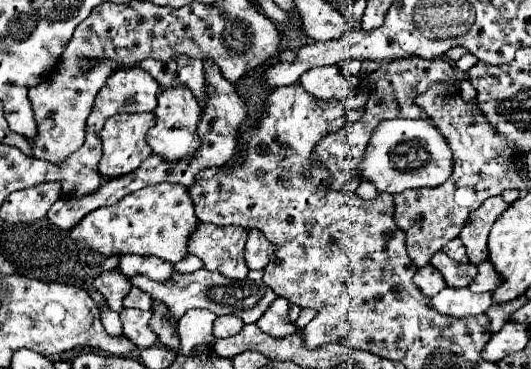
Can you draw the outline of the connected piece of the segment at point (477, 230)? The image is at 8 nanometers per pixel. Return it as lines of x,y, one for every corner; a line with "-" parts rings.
500,195
498,197
490,197
486,199
474,213
470,213
462,233
460,233
460,239
468,251
468,257
470,257
470,263
472,265
480,265
486,261
488,253
488,233
494,225
494,221
498,219
498,215
502,211
506,211
510,207
510,203
506,203

